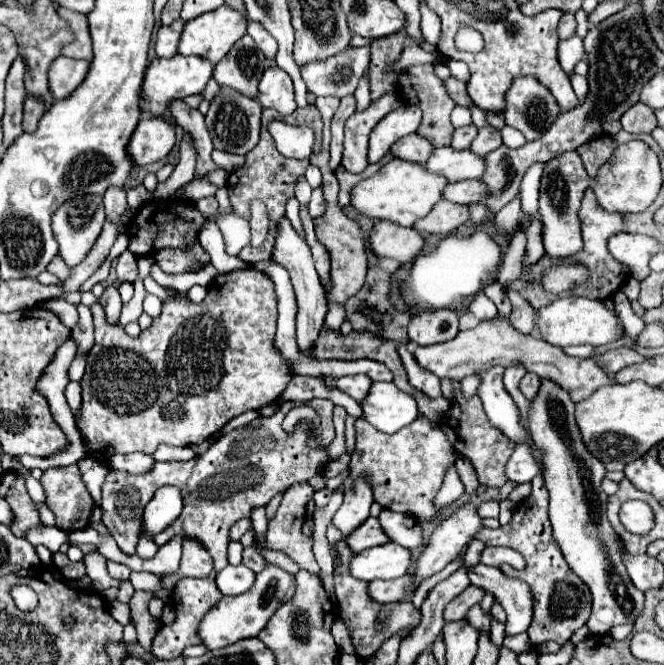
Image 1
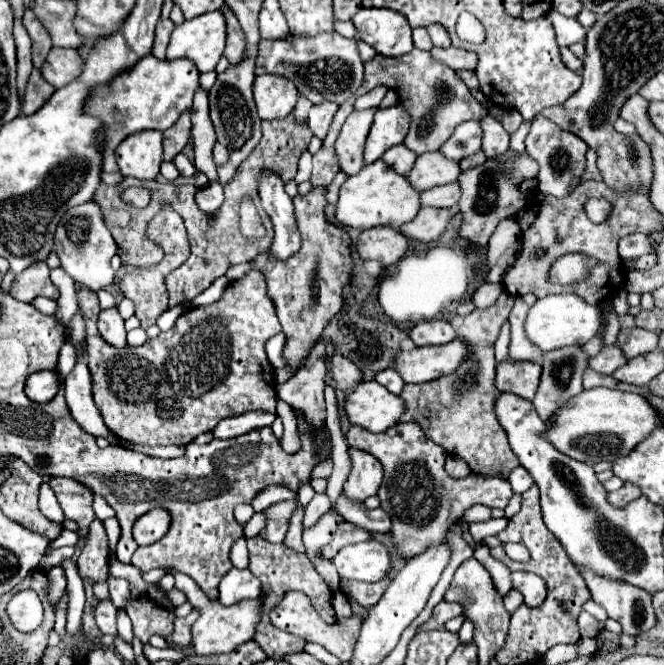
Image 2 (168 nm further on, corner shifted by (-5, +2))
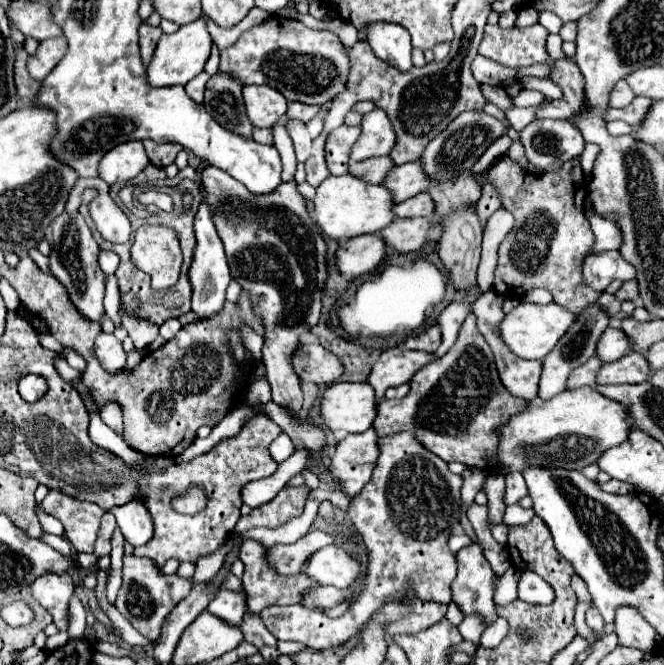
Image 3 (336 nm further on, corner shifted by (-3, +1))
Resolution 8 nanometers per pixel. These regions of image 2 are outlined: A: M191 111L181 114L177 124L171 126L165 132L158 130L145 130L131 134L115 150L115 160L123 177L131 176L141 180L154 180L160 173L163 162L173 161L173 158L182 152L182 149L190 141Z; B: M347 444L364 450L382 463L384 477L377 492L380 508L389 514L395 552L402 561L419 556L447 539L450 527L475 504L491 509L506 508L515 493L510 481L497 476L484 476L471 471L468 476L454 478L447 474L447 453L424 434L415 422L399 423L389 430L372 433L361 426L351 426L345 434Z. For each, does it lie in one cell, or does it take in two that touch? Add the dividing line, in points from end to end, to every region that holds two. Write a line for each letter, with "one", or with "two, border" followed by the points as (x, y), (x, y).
A: two, border (163, 132), (161, 139), (163, 161)
B: one

